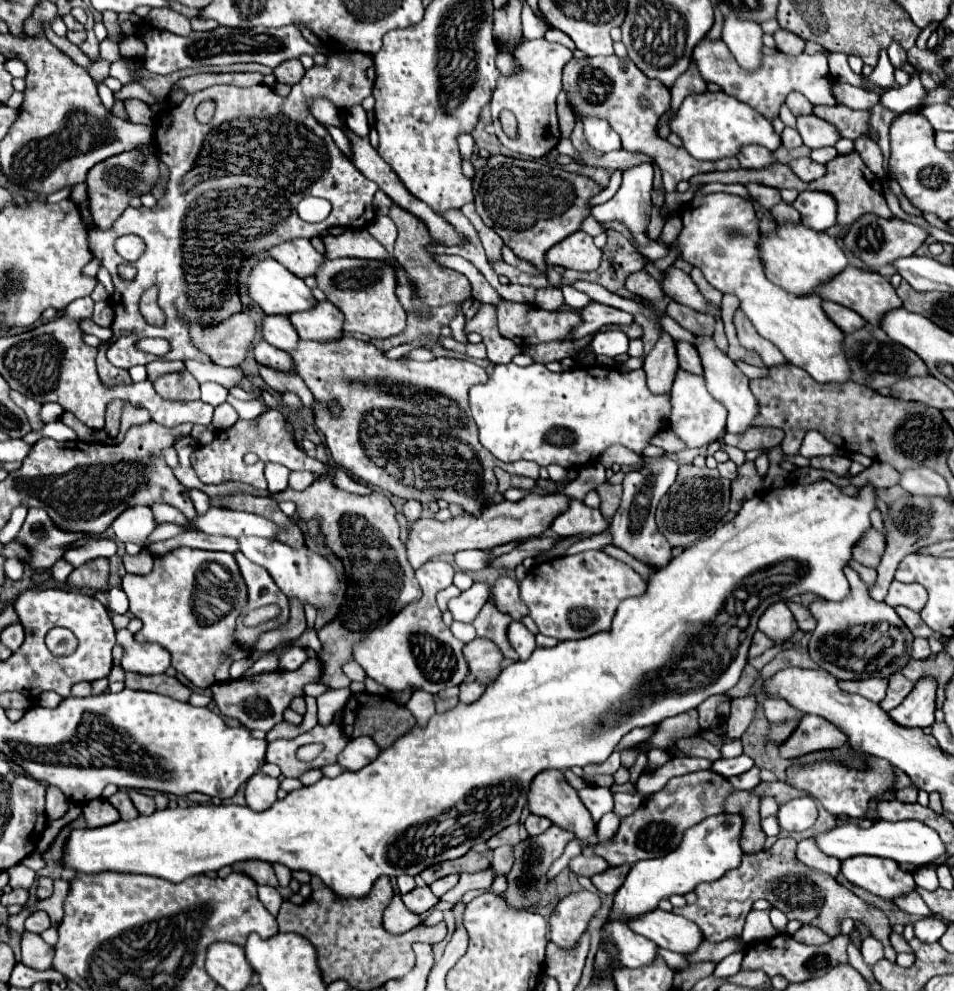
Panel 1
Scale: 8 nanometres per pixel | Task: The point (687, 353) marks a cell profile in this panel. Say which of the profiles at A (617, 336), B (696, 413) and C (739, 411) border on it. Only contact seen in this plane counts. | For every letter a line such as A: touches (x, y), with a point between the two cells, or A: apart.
A: apart
B: touches (691, 372)
C: touches (700, 359)

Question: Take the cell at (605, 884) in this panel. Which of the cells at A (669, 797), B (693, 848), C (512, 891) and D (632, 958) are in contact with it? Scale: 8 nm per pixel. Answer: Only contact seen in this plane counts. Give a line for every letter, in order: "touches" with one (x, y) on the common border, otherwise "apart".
A: touches (620, 864)
B: touches (624, 880)
C: apart
D: apart

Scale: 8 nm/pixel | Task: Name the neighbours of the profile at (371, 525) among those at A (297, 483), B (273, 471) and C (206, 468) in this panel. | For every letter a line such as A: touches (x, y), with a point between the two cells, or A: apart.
A: touches (304, 489)
B: touches (279, 491)
C: touches (348, 490)

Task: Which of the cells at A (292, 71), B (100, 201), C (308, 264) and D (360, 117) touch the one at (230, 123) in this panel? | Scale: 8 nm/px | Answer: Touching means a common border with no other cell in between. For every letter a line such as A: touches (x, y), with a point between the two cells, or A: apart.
A: touches (300, 79)
B: touches (113, 224)
C: touches (288, 240)
D: touches (351, 106)

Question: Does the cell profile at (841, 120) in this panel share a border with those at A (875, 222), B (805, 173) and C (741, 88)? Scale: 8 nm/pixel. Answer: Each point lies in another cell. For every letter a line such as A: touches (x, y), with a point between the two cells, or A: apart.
A: apart
B: apart
C: touches (824, 105)

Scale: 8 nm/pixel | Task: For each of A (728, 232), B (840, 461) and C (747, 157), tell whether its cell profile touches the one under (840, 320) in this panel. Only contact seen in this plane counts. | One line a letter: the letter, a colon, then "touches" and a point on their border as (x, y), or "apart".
A: touches (830, 319)
B: apart
C: apart

